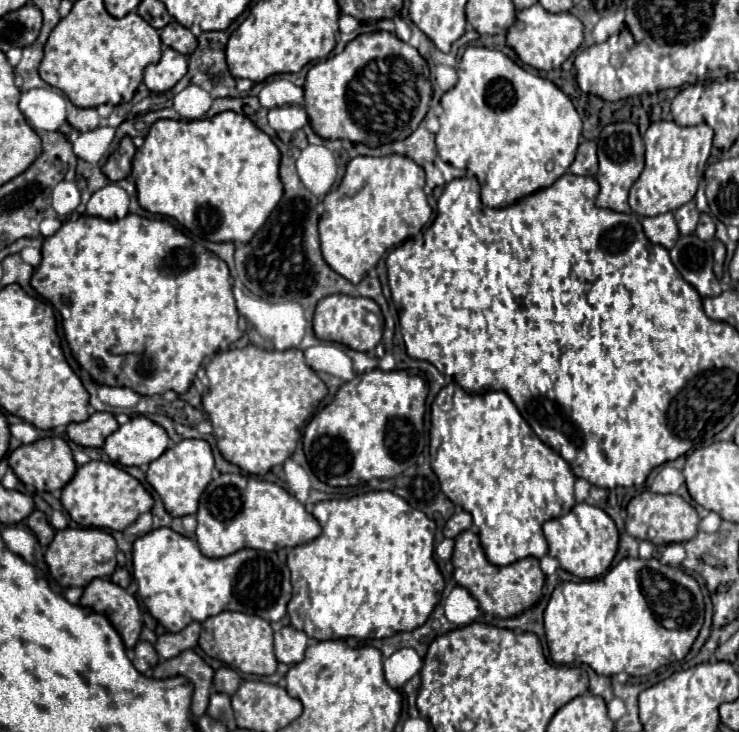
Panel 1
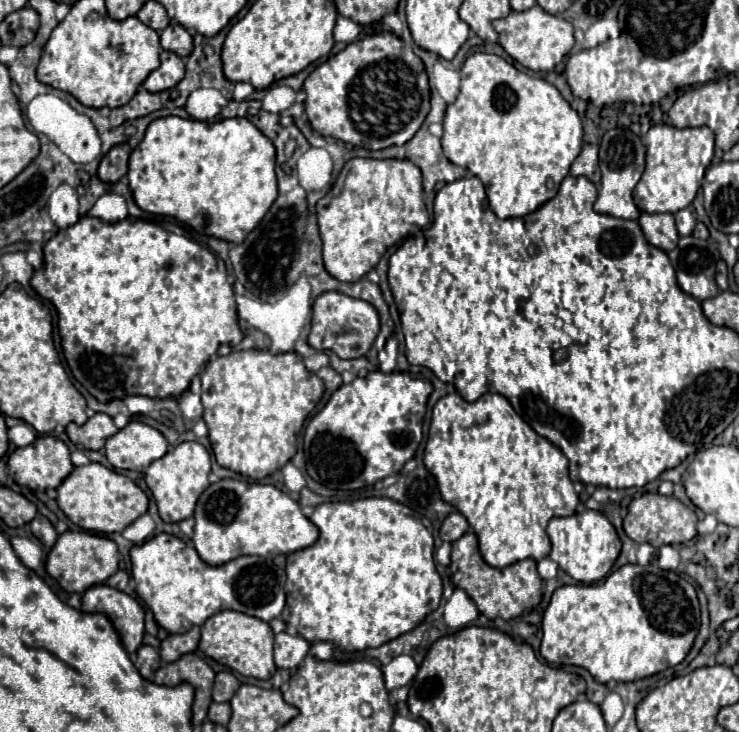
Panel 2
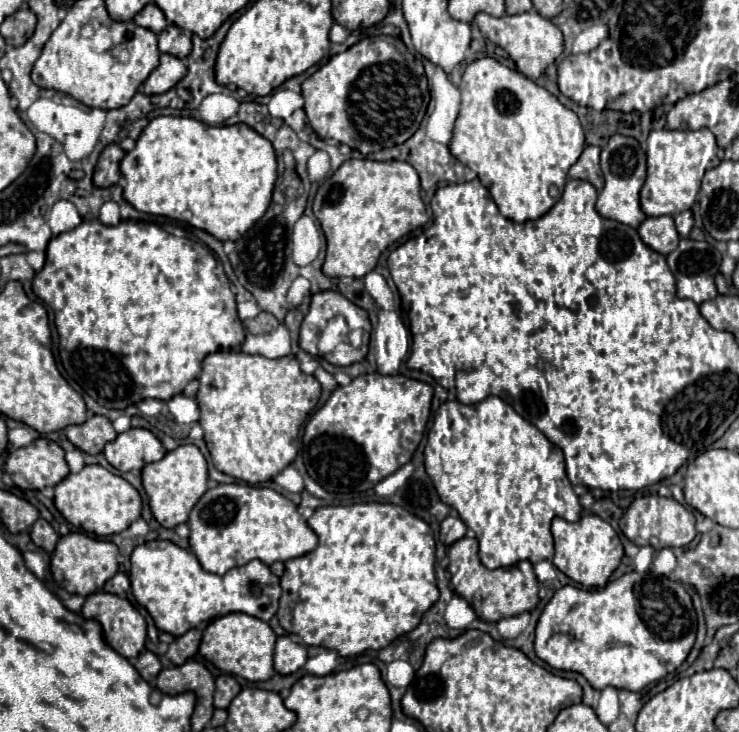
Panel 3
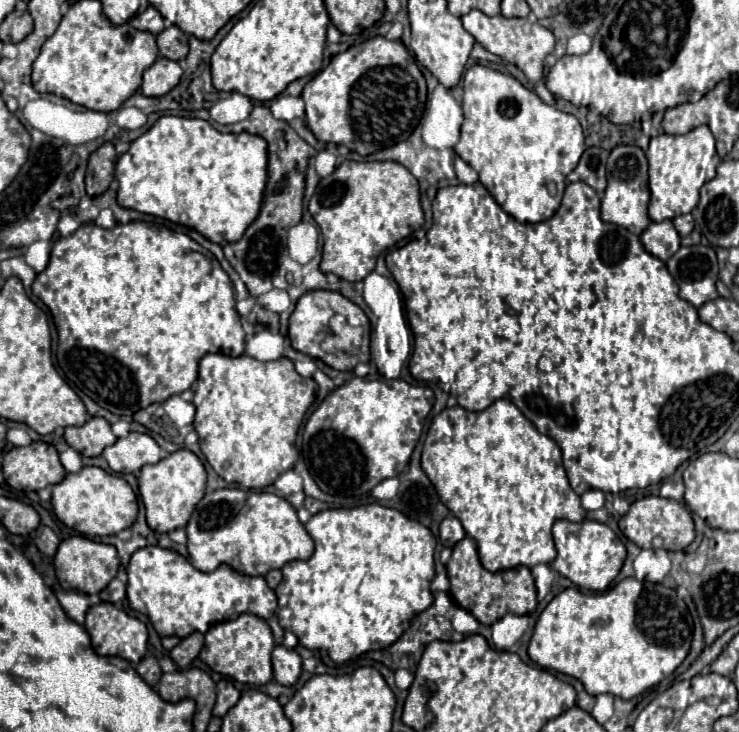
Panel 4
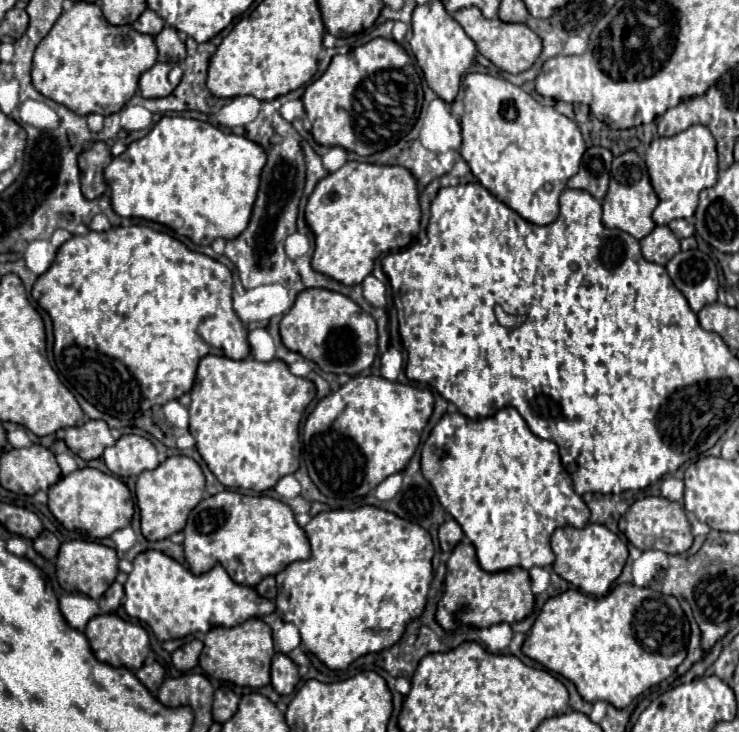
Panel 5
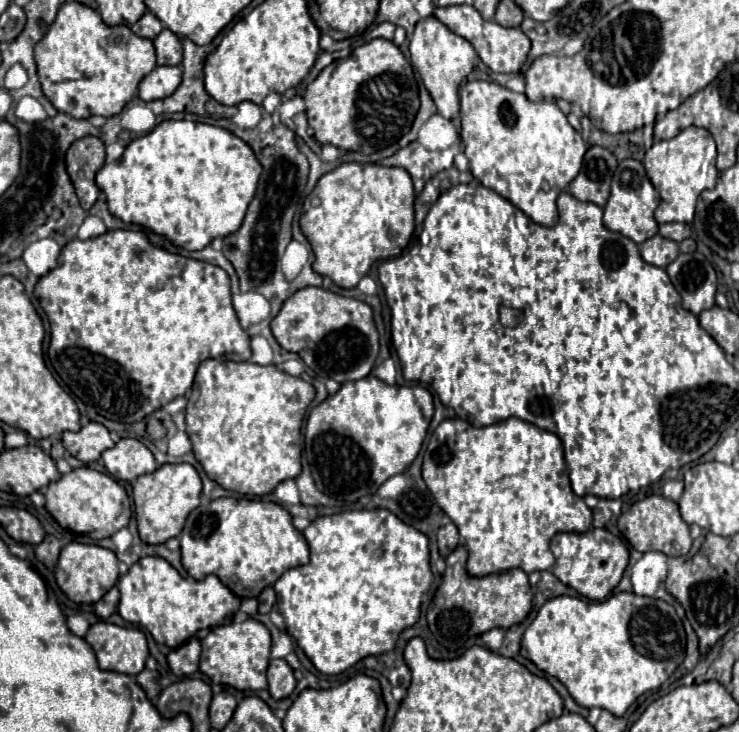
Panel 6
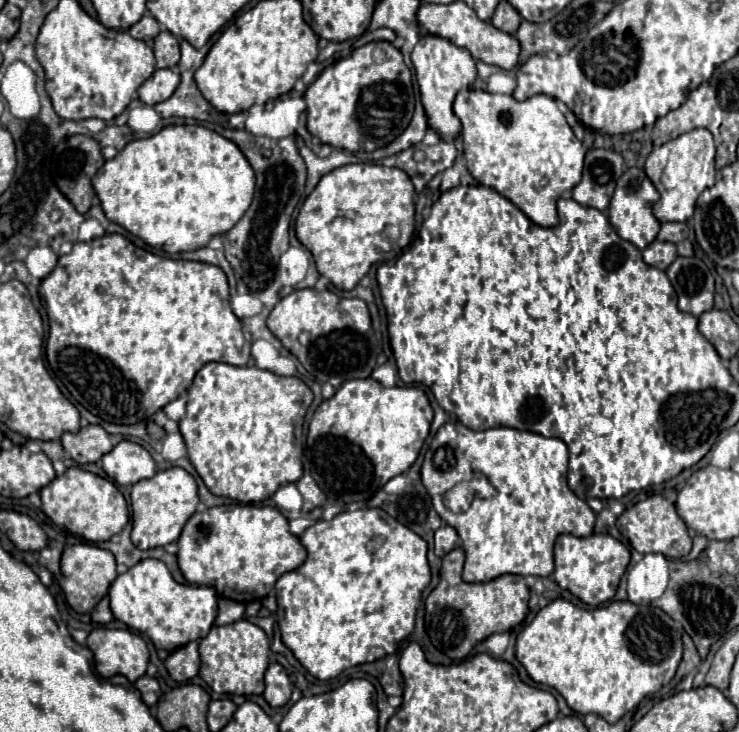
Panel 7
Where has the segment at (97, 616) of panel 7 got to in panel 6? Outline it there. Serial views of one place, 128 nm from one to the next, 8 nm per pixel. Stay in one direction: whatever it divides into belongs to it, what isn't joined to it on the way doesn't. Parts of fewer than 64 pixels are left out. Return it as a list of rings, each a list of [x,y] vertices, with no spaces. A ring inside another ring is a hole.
[[[114,586],[114,588],[110,588],[110,590],[104,594],[102,600],[98,600],[98,602],[94,604],[94,612],[96,612],[100,618],[106,620],[106,618],[116,610],[118,600],[120,600],[120,592],[118,592],[118,588]]]

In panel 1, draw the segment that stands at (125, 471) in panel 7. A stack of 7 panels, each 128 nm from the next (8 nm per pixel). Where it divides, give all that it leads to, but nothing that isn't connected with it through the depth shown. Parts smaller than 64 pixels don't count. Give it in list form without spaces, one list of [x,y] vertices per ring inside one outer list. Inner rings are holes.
[[[134,416],[106,438],[104,452],[120,466],[148,466],[168,448],[166,430],[146,416]]]

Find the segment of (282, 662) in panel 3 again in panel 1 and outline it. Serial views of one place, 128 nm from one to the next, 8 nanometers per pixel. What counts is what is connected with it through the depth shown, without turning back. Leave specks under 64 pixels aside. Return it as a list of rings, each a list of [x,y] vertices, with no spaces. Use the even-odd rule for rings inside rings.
[[[284,626],[274,632],[274,652],[276,658],[288,666],[300,662],[304,658],[304,650],[308,648],[308,636],[292,626]]]

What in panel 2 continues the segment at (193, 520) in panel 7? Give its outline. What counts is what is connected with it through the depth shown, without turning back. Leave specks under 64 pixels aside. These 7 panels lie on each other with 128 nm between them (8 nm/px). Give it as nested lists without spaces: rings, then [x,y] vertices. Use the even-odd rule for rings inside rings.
[[[234,478],[218,480],[202,492],[196,504],[194,520],[196,526],[194,526],[192,544],[198,550],[200,558],[210,566],[220,566],[238,556],[248,556],[248,554],[256,554],[262,558],[276,558],[278,554],[290,554],[306,546],[312,546],[320,534],[316,524],[312,524],[312,520],[302,514],[300,504],[292,500],[288,494],[284,494],[282,490],[278,490],[276,486],[260,484],[260,482],[250,482],[244,486],[244,480],[234,480]]]

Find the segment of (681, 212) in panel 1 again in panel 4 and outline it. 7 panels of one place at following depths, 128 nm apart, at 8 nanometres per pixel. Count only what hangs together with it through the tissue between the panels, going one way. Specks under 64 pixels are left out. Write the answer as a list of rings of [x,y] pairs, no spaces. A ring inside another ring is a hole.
[[[690,214],[676,216],[674,226],[676,226],[676,230],[678,230],[678,234],[680,234],[680,236],[688,236],[688,234],[692,232],[692,228],[694,228],[694,220],[692,220],[692,216],[690,216]]]

